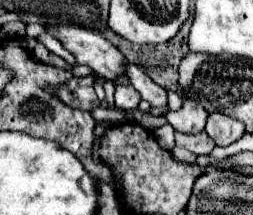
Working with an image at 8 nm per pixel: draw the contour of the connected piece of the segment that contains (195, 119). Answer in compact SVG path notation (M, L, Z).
M182 95L182 107L178 111L168 111L166 121L182 133L198 133L204 129L208 119L208 111L194 99Z

